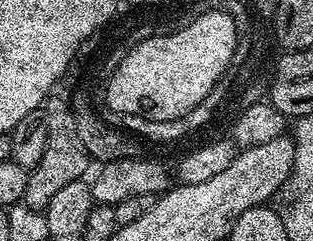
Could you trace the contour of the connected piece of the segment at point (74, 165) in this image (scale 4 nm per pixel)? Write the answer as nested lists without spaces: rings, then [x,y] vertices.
[[[51,94],[45,101],[45,119],[47,121],[47,141],[45,154],[41,154],[41,162],[30,169],[25,194],[22,203],[27,204],[37,212],[43,212],[53,202],[53,197],[69,182],[82,180],[88,174],[89,157],[81,142],[81,134],[77,134],[77,122],[72,105],[62,100],[59,94]]]

